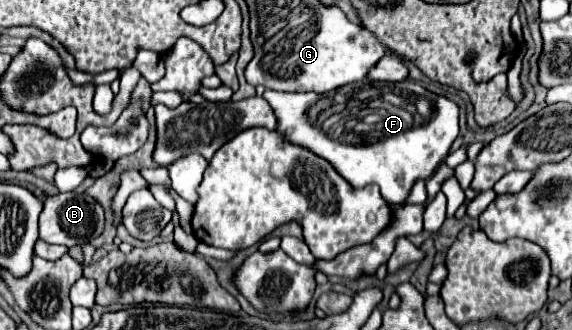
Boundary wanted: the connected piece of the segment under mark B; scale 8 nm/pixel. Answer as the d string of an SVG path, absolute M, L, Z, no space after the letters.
M56 194L44 200L44 210L40 214L40 238L48 244L62 244L66 248L76 244L86 244L96 238L104 228L104 210L88 194Z

